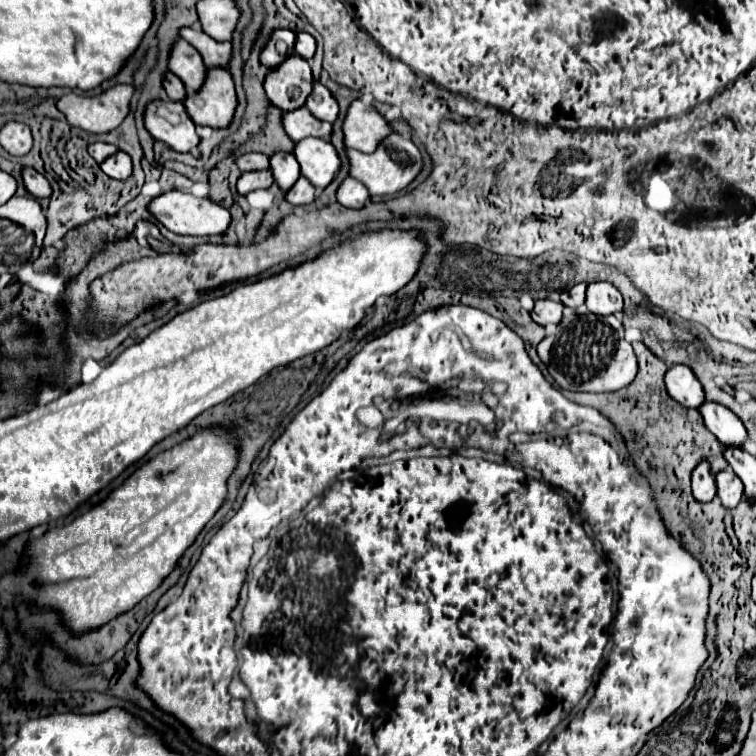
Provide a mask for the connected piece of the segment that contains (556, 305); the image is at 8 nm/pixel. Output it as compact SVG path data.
M541 299L535 303L535 309L531 311L531 317L539 325L549 325L549 323L559 323L563 313L563 303L553 301L553 299Z

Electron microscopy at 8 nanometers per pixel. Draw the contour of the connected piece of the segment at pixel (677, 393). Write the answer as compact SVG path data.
M671 365L665 373L667 393L683 407L699 407L705 401L703 387L687 365Z

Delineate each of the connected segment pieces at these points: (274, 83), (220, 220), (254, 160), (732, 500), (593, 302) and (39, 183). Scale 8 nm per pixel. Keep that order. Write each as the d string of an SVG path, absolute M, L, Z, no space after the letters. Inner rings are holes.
M297 55L287 57L287 61L277 69L269 69L265 77L265 91L269 101L283 111L303 107L309 91L313 91L309 63Z
M177 189L155 197L149 203L149 209L169 231L179 233L179 235L197 235L197 237L225 235L227 229L231 227L231 213L225 207L213 203L211 199L199 199L199 197L193 197Z
M247 153L237 159L241 171L263 171L269 169L269 157L263 153Z
M727 467L725 471L717 473L715 481L717 481L717 495L721 499L721 505L725 505L727 509L737 507L743 497L743 489L741 489L741 479L733 473L733 469Z
M595 281L587 287L587 309L597 315L611 315L623 309L623 297L611 283Z
M25 167L25 169L23 169L23 185L25 185L25 189L27 189L35 199L51 197L51 193L53 193L51 183L49 183L41 173L37 173L37 171L31 169L31 167Z

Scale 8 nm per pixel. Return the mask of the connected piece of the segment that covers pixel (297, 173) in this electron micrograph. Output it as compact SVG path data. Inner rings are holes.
M291 153L271 155L271 173L273 173L277 185L281 187L281 191L285 191L285 193L301 177L301 169L299 169L299 165L297 165L297 161L295 161L295 157Z

